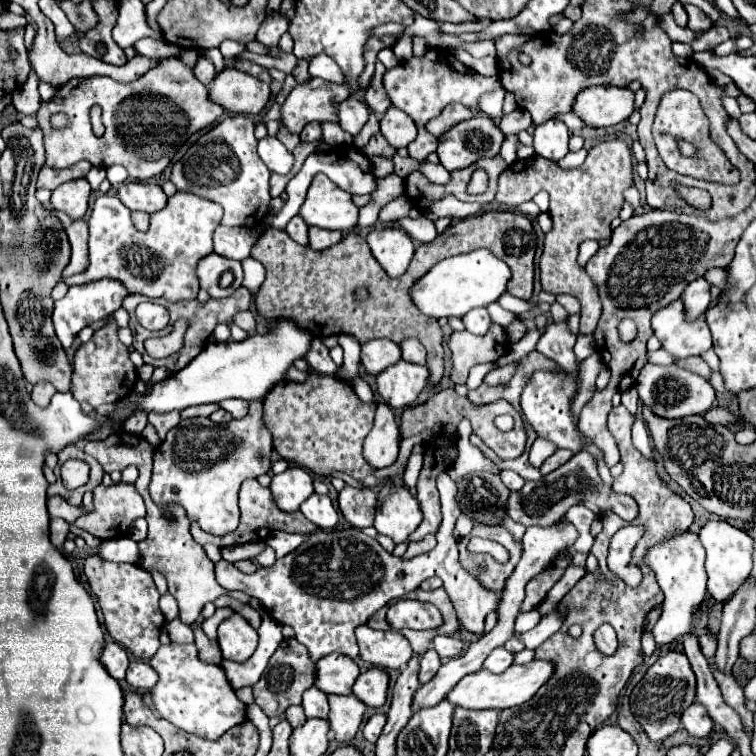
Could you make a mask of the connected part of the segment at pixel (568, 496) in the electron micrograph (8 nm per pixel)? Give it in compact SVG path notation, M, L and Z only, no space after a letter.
M581 451L577 455L571 457L571 461L567 461L565 465L561 465L559 469L555 469L553 473L545 475L541 481L527 481L521 489L521 493L511 493L509 503L507 503L507 515L523 525L539 525L539 527L549 527L555 525L561 517L565 517L567 509L571 505L583 503L587 505L593 513L603 513L603 511L613 511L615 513L615 501L619 501L619 517L625 521L633 521L633 507L637 507L635 501L629 503L621 503L621 495L615 497L615 491L605 485L599 477L597 471L597 461L591 453Z

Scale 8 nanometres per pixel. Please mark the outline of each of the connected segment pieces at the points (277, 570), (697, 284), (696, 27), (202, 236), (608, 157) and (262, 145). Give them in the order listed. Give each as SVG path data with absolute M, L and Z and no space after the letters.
M443 473L437 479L437 489L441 495L443 523L437 533L437 547L425 555L405 561L387 553L377 539L367 537L361 529L319 529L295 551L277 559L271 567L259 567L253 575L245 575L235 565L221 559L215 563L215 579L227 591L243 591L249 597L259 599L277 623L291 625L297 641L307 647L313 663L333 651L355 659L359 655L359 647L353 629L367 623L367 619L389 601L401 599L405 593L417 589L423 577L433 575L443 579L443 587L453 601L461 625L467 631L481 633L485 615L499 607L499 593L487 591L477 577L461 567L457 541L453 537L455 521L461 515L459 503L455 501L457 487L451 477Z
M697 279L693 283L687 285L687 289L681 295L685 307L687 307L687 317L695 319L701 313L705 313L705 309L711 303L711 283L705 279Z
M685 5L685 11L689 15L689 29L691 31L701 31L701 29L709 29L711 27L711 19L695 5Z
M175 193L165 209L151 215L147 233L135 229L131 213L115 195L99 195L89 225L89 267L81 275L65 279L67 285L91 283L99 279L119 279L131 293L173 303L195 299L199 293L197 263L213 253L213 231L221 223L223 209L197 195Z
M603 141L595 145L585 163L575 169L561 169L557 163L539 155L517 161L499 175L499 191L495 201L514 209L524 200L532 200L535 193L545 189L551 195L549 215L553 219L553 231L545 235L545 251L541 257L541 285L543 291L559 295L569 293L581 304L579 334L591 335L601 315L601 301L597 287L587 275L585 267L577 263L579 245L585 239L605 239L611 235L611 221L619 217L623 205L623 191L633 185L633 157L629 147L619 141Z
M265 137L259 141L259 157L273 173L279 175L287 175L295 163L293 153L287 151L277 137Z

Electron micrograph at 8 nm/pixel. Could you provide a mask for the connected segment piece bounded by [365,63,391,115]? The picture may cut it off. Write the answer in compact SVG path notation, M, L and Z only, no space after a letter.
M377 63L375 75L373 75L371 85L369 85L367 93L365 93L367 105L369 105L375 113L379 113L379 115L383 115L383 113L391 107L391 99L387 99L387 91L383 91L383 75L385 75L385 71L387 71L387 69L383 67L383 63Z

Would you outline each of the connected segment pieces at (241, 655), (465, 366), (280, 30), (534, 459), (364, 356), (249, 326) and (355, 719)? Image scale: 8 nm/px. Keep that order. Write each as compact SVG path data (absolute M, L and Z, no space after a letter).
M233 613L219 625L217 641L223 651L223 659L243 663L257 647L257 631L247 623L247 619Z
M493 325L483 337L477 337L469 331L453 331L449 339L449 349L453 359L451 381L463 385L473 365L497 361L499 355L505 353L507 335L499 325Z
M271 15L265 19L257 33L257 41L261 41L265 47L269 47L271 55L279 55L279 37L287 31L289 21L283 15Z
M537 439L537 441L533 443L533 447L531 447L531 453L529 453L529 461L531 461L531 465L541 467L543 461L545 461L547 457L553 455L555 449L557 449L555 443L547 443L547 439Z
M371 339L361 345L361 365L369 375L379 375L383 369L401 359L401 349L391 339Z
M241 311L241 313L237 313L237 315L235 315L235 323L237 323L243 331L247 331L249 335L255 333L255 317L253 317L251 311Z
M329 695L329 705L331 705L329 723L335 733L335 739L343 741L343 743L353 741L361 721L363 721L363 713L365 713L367 705L359 699L355 699L353 695L347 695L347 697Z

